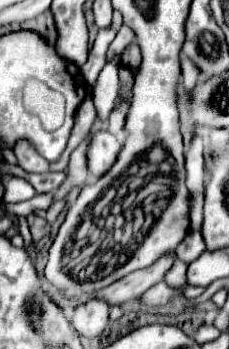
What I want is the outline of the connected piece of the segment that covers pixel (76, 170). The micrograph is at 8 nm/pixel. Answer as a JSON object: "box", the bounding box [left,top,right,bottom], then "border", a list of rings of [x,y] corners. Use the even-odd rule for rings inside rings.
{"box":[55,134,91,198],"border":[[[91,134],[73,150],[71,154],[71,162],[69,162],[69,168],[67,168],[67,180],[65,184],[55,192],[55,198],[63,198],[73,186],[79,186],[87,180],[87,146],[89,146],[89,140],[91,140]]]}

